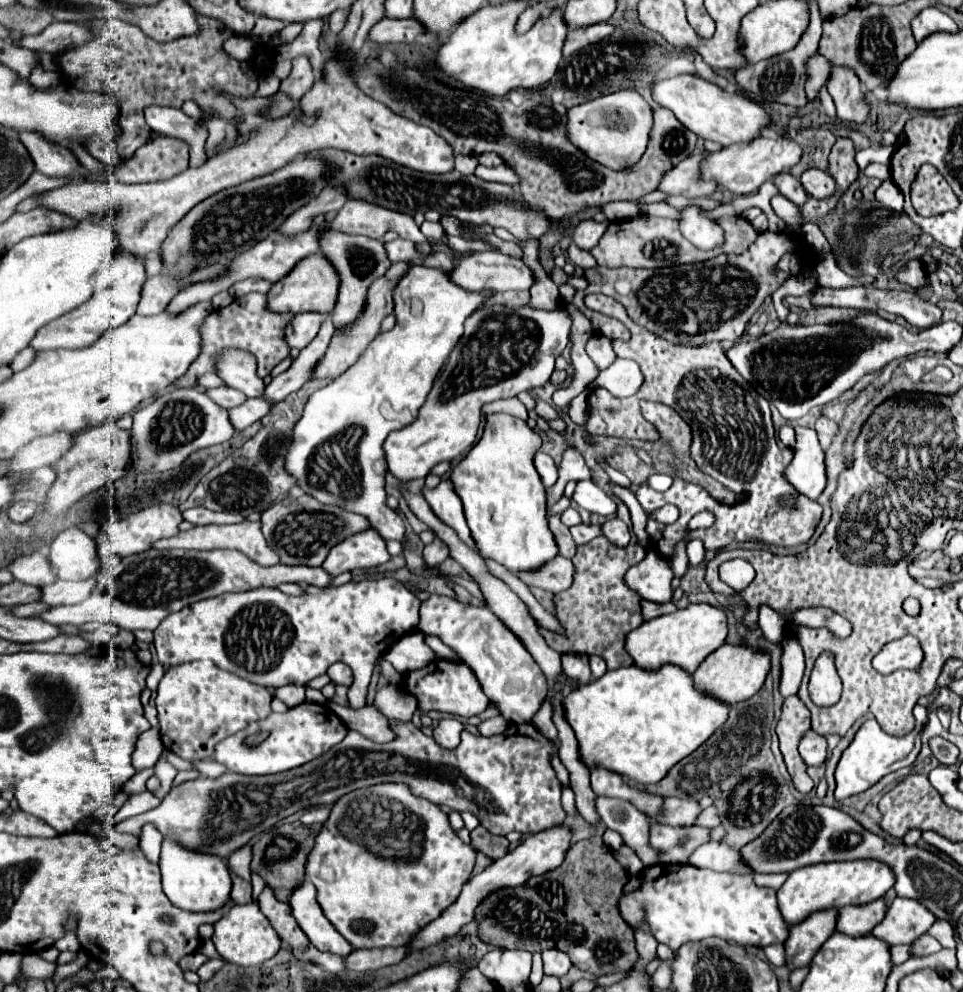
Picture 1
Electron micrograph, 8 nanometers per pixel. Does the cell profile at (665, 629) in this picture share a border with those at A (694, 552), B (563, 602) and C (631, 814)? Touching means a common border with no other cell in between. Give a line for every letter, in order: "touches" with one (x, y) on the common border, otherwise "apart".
A: apart
B: touches (625, 642)
C: apart

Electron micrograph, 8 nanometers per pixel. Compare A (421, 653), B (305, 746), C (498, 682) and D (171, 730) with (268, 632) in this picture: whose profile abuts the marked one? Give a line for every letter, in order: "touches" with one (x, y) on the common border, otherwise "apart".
A: touches (398, 641)
B: apart
C: touches (418, 615)
D: touches (223, 669)

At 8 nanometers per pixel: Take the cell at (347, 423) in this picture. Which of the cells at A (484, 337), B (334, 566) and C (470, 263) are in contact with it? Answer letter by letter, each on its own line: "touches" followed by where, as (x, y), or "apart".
A: touches (431, 388)
B: touches (379, 534)
C: touches (464, 287)

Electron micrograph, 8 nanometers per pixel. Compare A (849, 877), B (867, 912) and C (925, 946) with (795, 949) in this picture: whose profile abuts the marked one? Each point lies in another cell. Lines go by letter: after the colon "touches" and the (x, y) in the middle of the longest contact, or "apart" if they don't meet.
A: touches (814, 913)
B: touches (836, 919)
C: apart

